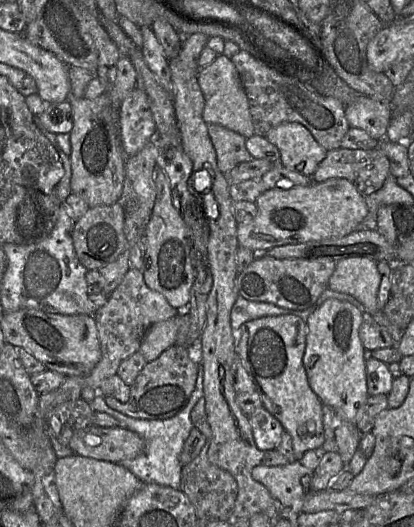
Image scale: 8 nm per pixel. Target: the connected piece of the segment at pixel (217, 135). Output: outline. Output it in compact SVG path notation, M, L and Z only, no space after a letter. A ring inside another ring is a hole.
M208 124L208 134L216 151L217 166L224 174L242 162L254 159L246 148L244 136L218 124Z

